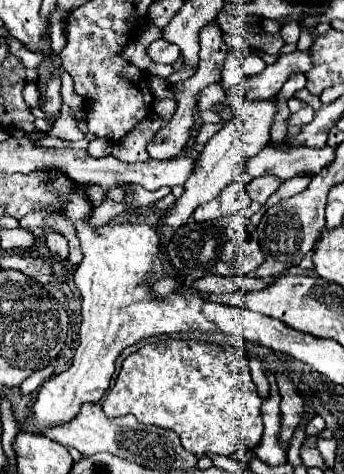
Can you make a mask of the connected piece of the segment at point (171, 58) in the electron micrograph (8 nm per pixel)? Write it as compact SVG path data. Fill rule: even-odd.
M156 40L156 42L152 42L150 48L148 48L148 56L150 56L154 62L160 62L160 64L174 64L174 62L180 58L180 50L178 50L178 46L174 46L172 42Z

